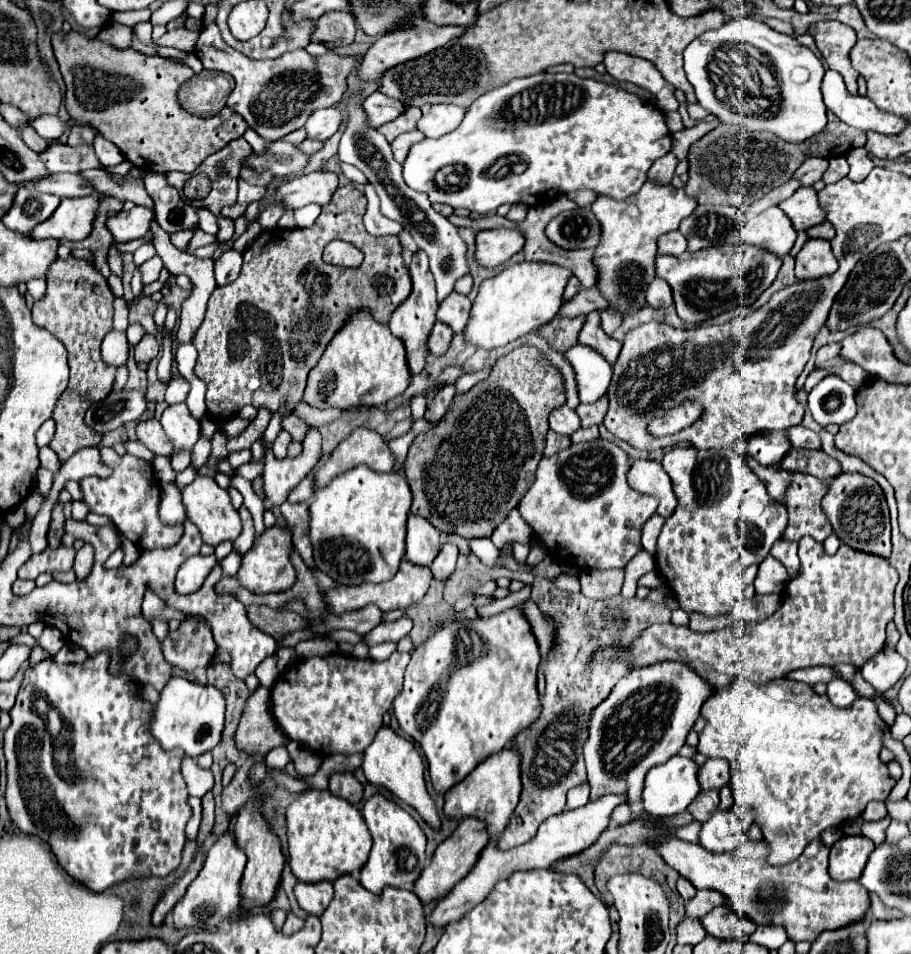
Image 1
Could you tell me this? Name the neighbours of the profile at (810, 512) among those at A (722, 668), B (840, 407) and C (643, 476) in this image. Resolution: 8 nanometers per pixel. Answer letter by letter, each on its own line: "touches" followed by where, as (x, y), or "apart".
A: touches (812, 537)
B: apart
C: apart

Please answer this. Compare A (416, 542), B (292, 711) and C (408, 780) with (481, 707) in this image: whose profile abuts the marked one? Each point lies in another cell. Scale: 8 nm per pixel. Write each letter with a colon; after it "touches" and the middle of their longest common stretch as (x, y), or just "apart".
A: apart
B: touches (403, 679)
C: touches (408, 737)

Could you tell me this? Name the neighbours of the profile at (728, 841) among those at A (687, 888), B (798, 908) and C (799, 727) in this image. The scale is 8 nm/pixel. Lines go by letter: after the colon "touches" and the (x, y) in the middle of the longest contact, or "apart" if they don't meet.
A: apart
B: touches (718, 851)
C: touches (749, 808)

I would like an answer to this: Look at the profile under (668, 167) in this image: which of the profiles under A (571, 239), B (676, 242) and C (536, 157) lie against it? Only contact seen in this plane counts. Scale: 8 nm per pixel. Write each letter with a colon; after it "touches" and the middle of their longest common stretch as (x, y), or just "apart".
A: apart
B: apart
C: touches (654, 162)

